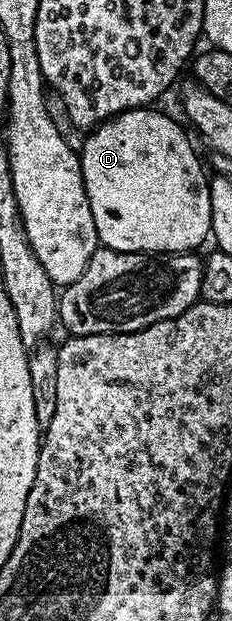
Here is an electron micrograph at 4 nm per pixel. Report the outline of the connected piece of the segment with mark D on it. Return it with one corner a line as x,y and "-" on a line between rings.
141,108
107,118
85,137
88,139
84,147
78,150
82,180
94,216
96,237
103,249
123,254
182,254
199,251
199,246
209,241
210,178
204,175
204,166
188,139
189,131
185,130
170,115
159,114
156,108

